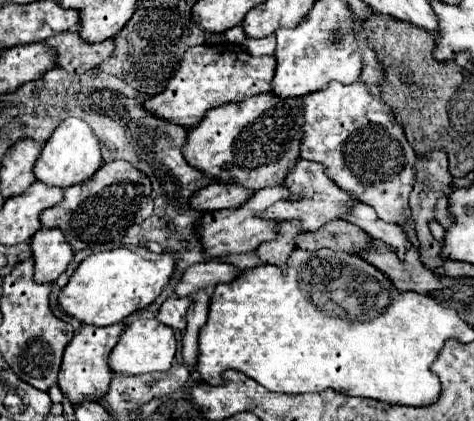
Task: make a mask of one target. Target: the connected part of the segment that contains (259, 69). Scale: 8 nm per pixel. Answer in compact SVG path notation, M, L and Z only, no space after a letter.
M224 43L224 45L198 45L190 47L174 77L170 79L168 87L154 95L152 99L144 101L144 109L160 119L166 119L170 123L176 123L180 127L192 129L196 127L206 111L226 105L226 103L238 103L248 97L268 93L270 91L270 81L276 71L276 61L272 55L268 57L254 57L242 47Z

